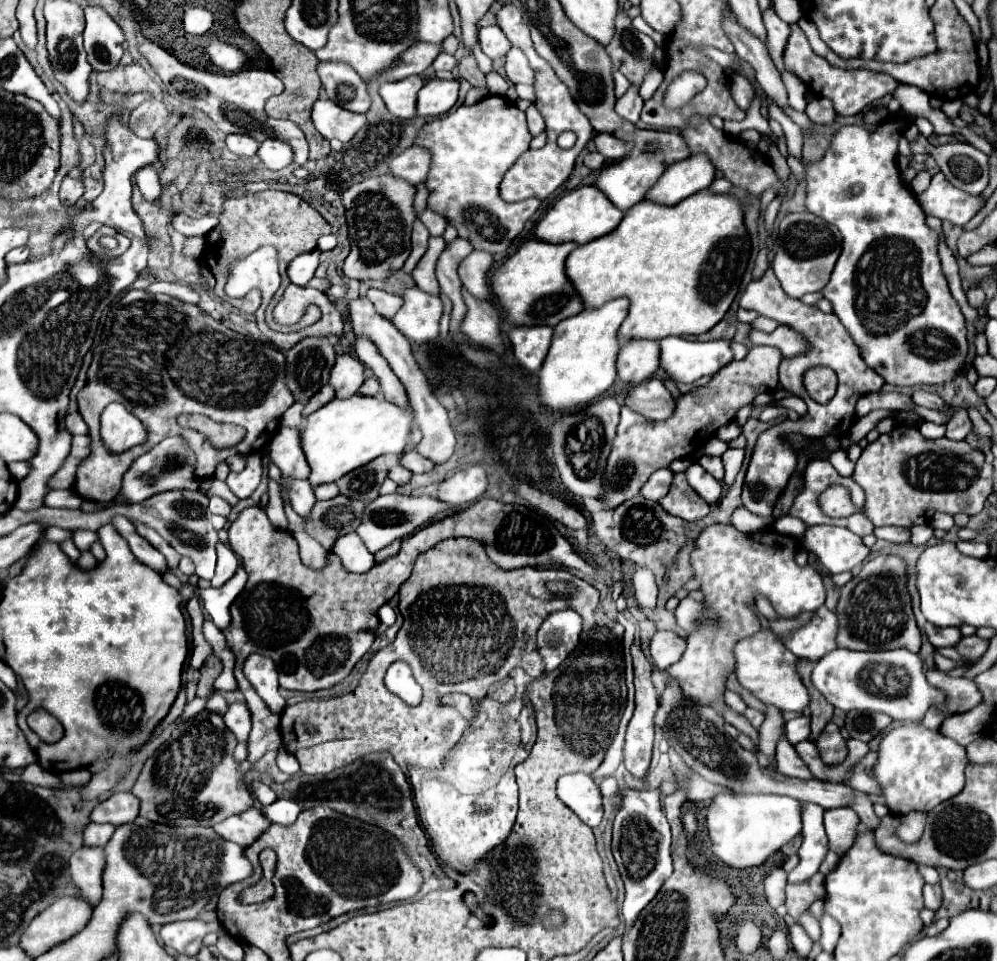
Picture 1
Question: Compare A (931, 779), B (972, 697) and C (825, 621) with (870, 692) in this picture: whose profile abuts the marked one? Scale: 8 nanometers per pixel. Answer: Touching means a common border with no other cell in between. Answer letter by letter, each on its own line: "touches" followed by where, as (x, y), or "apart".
A: touches (909, 723)
B: touches (937, 688)
C: touches (825, 654)

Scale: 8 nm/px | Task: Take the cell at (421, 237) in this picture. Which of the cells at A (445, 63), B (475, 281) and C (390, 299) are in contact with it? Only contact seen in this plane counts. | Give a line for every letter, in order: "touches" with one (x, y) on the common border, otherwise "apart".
A: apart
B: apart
C: apart

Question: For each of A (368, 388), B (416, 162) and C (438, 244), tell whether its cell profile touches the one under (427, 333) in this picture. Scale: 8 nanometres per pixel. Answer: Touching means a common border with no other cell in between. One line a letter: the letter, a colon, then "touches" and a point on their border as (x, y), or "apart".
A: apart
B: apart
C: touches (425, 291)

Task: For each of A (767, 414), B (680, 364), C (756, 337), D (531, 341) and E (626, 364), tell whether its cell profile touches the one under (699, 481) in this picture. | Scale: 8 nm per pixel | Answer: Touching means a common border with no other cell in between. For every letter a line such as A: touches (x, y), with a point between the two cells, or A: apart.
A: apart
B: apart
C: apart
D: apart
E: apart

